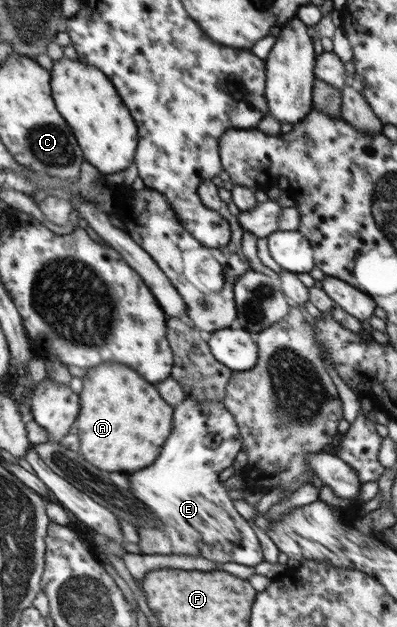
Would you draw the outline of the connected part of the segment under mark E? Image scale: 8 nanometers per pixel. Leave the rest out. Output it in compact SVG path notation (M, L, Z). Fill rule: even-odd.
M185 399L173 409L173 433L163 445L161 455L153 465L141 469L129 477L129 485L123 483L130 493L150 507L161 523L157 529L137 527L140 541L137 544L145 555L179 554L203 556L217 563L241 563L255 567L265 561L259 539L248 521L235 509L234 500L219 480L219 474L233 465L237 454L242 451L241 433L231 413L222 402Z

